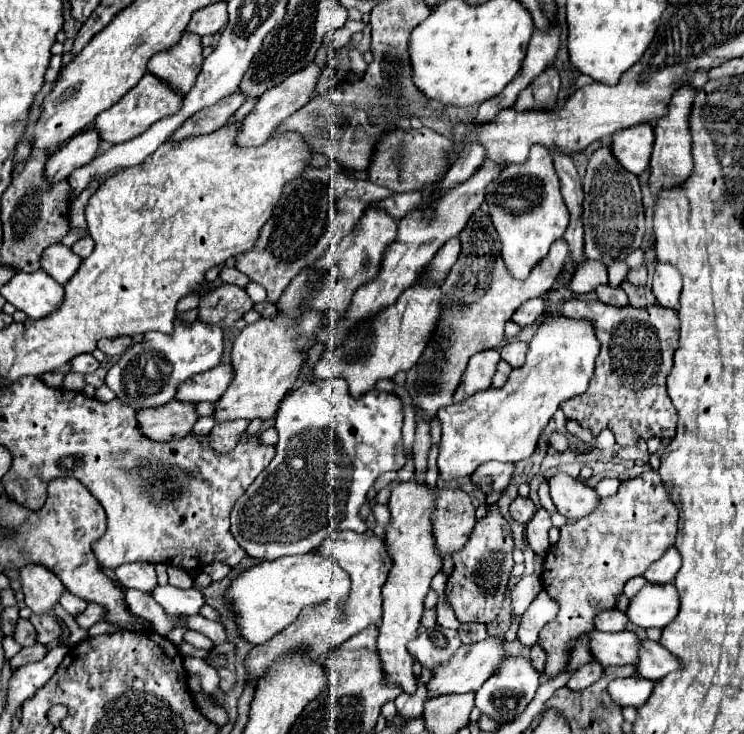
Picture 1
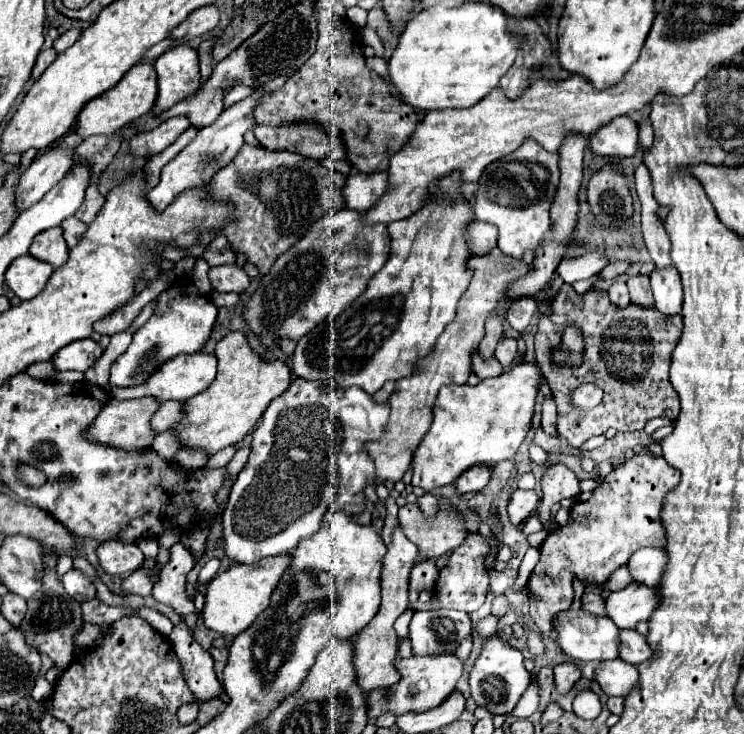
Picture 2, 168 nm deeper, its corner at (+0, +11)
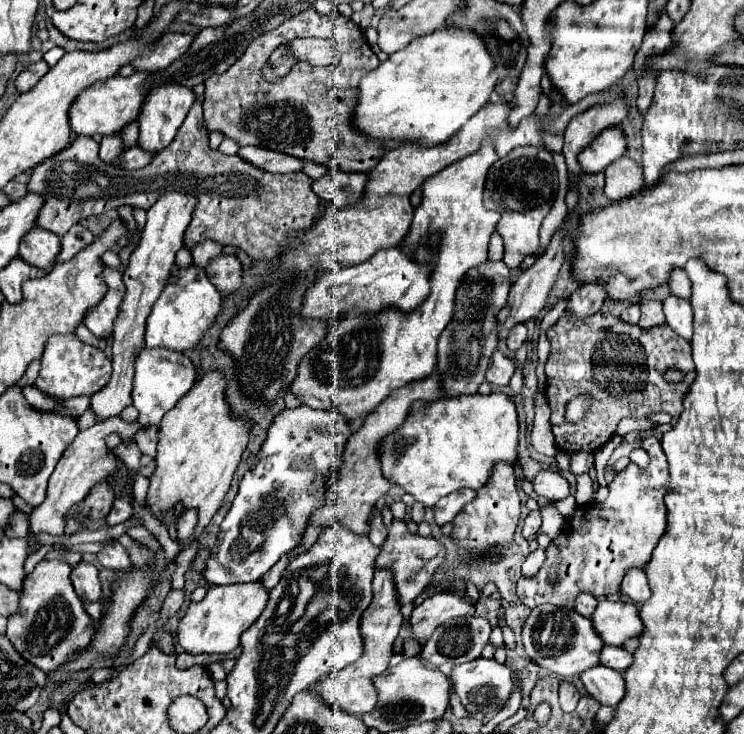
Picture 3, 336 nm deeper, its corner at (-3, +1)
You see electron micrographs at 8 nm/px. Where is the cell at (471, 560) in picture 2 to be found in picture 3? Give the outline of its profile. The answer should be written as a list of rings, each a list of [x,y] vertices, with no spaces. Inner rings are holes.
[[[439,592],[423,600],[423,604],[419,604],[413,610],[411,638],[419,646],[423,646],[431,638],[433,630],[441,626],[443,622],[457,616],[473,616],[473,614],[475,614],[475,608],[469,602],[465,602],[461,596],[451,594],[451,592]]]

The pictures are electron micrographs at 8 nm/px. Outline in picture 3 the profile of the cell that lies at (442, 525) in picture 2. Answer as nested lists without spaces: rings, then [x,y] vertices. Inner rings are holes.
[[[389,508],[383,510],[383,520],[385,520],[385,526],[389,528],[389,536],[387,536],[387,542],[381,546],[381,552],[375,560],[375,568],[391,570],[395,590],[397,590],[397,600],[401,606],[405,606],[413,602],[427,588],[433,572],[437,570],[437,566],[441,566],[445,552],[443,552],[443,546],[435,538],[431,536],[423,538],[417,534],[409,534],[405,522],[395,520]]]

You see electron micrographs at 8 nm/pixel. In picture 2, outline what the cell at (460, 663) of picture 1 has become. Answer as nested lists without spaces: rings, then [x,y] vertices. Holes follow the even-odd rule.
[[[454,654],[444,656],[412,656],[410,660],[396,660],[396,668],[402,674],[402,680],[390,688],[384,690],[372,690],[368,694],[368,706],[370,706],[370,718],[376,718],[380,712],[390,710],[400,714],[406,714],[410,710],[424,712],[430,708],[436,708],[440,702],[444,702],[450,692],[456,688],[456,682],[460,680],[464,672],[464,662],[456,658]]]

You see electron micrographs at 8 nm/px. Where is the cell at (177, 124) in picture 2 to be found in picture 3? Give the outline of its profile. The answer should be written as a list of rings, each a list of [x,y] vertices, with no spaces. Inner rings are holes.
[[[131,146],[129,150],[125,150],[119,158],[119,166],[127,168],[127,170],[139,170],[143,166],[147,166],[151,162],[153,154],[147,154],[145,150],[141,150],[139,146]]]

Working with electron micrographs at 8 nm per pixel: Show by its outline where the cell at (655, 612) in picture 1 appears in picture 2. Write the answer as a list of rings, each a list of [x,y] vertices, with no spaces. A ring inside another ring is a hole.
[[[632,582],[606,598],[608,618],[616,622],[618,628],[634,628],[640,620],[648,620],[660,602],[662,596],[658,588]]]

